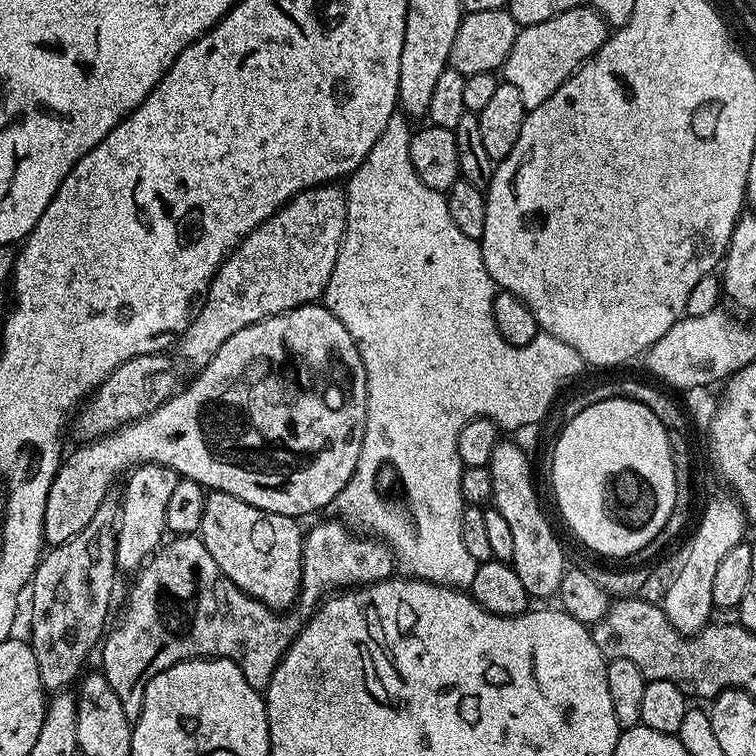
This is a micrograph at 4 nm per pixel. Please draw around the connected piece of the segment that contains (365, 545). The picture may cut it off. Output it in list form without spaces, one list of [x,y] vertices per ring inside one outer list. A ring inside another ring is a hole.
[[[335,518],[325,519],[307,529],[306,579],[294,607],[283,614],[238,590],[218,570],[218,562],[210,558],[210,550],[196,534],[169,539],[135,573],[136,581],[128,592],[128,609],[116,625],[107,629],[99,649],[99,667],[106,682],[110,682],[110,690],[118,694],[128,720],[134,722],[138,718],[150,678],[183,660],[232,660],[246,674],[250,686],[267,689],[280,659],[329,593],[377,584],[393,575],[392,549],[385,541],[368,534],[355,536],[349,525]]]

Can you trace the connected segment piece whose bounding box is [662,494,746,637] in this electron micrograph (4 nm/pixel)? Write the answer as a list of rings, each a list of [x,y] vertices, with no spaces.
[[[731,495],[716,496],[705,506],[704,513],[700,516],[700,525],[684,552],[684,561],[679,561],[673,581],[662,601],[666,618],[684,635],[695,637],[713,619],[710,590],[714,583],[714,573],[718,570],[718,562],[722,562],[726,553],[745,539],[744,524],[746,525],[744,510],[740,507],[739,500]]]

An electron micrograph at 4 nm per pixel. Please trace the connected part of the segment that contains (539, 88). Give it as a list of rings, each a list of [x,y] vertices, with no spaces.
[[[590,6],[571,8],[554,18],[546,18],[546,22],[525,24],[517,31],[514,46],[510,46],[510,54],[502,69],[503,79],[518,89],[518,95],[522,98],[525,109],[531,110],[542,106],[542,102],[546,102],[546,98],[550,98],[550,94],[554,94],[554,90],[558,90],[558,86],[566,82],[566,78],[573,76],[576,69],[586,63],[608,41],[609,35],[607,22]]]

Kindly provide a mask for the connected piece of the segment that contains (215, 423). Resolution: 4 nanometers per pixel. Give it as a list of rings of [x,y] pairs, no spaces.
[[[323,303],[304,304],[300,308],[246,326],[238,330],[238,334],[230,334],[230,338],[226,338],[226,342],[218,346],[218,354],[214,354],[207,366],[199,369],[195,375],[196,381],[189,388],[181,387],[175,396],[171,396],[165,404],[155,408],[148,416],[125,424],[123,428],[108,436],[81,443],[80,449],[69,456],[67,453],[60,469],[56,471],[50,494],[46,494],[46,514],[42,522],[45,545],[64,544],[70,538],[74,538],[74,534],[78,534],[84,529],[86,522],[94,518],[94,510],[98,510],[98,506],[102,506],[102,502],[113,491],[112,483],[116,479],[119,481],[125,473],[141,464],[164,464],[170,470],[174,470],[177,476],[198,482],[205,490],[234,494],[234,498],[242,498],[242,502],[258,506],[258,510],[270,510],[274,514],[286,514],[297,518],[305,518],[304,516],[318,511],[319,508],[327,509],[335,495],[346,486],[346,482],[350,482],[358,466],[358,450],[362,446],[366,430],[366,370],[362,366],[358,346],[354,338],[350,338],[350,330],[346,330],[346,326],[342,326],[342,322],[338,322],[338,318],[334,318],[334,314],[330,314],[330,310],[324,307]]]

